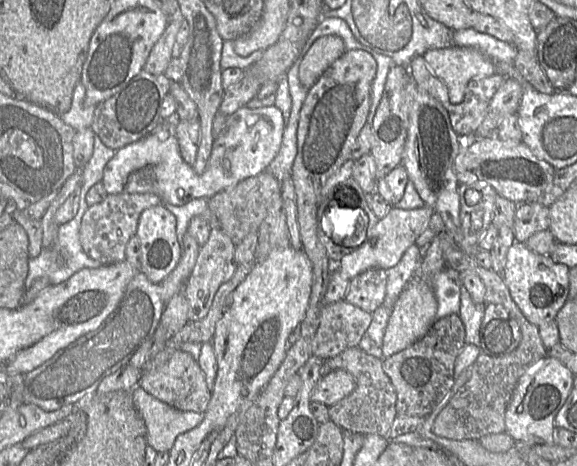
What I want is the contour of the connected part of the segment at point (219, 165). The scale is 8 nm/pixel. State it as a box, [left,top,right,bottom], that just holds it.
[102,105,284,206]

